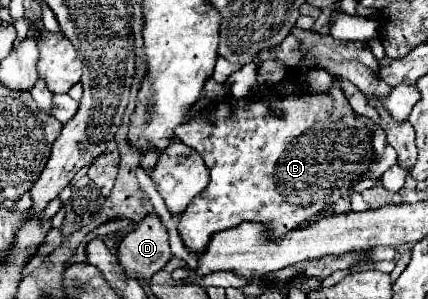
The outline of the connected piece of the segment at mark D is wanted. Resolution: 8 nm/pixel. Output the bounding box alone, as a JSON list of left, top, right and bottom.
[118,212,172,280]

